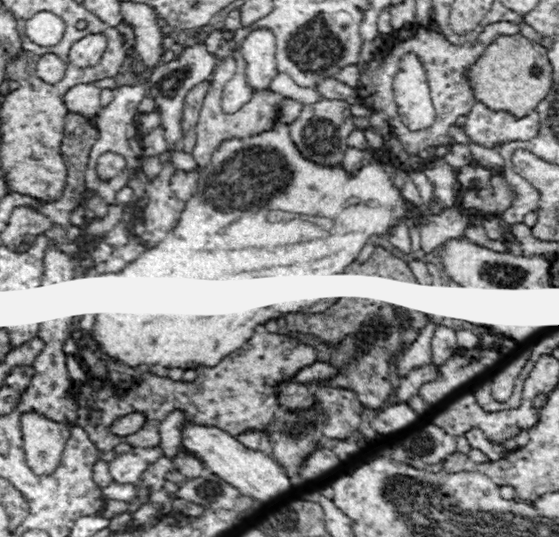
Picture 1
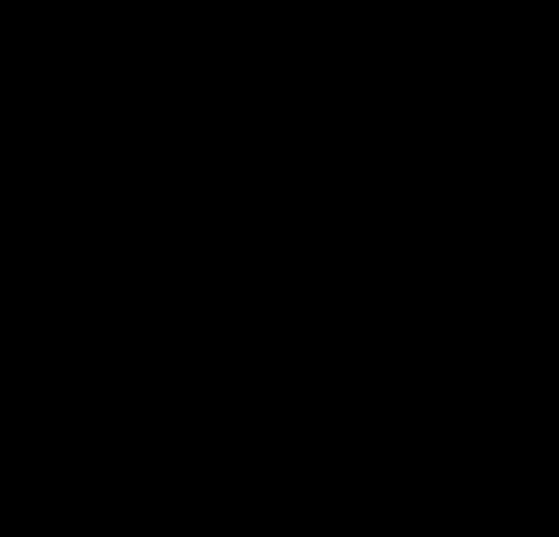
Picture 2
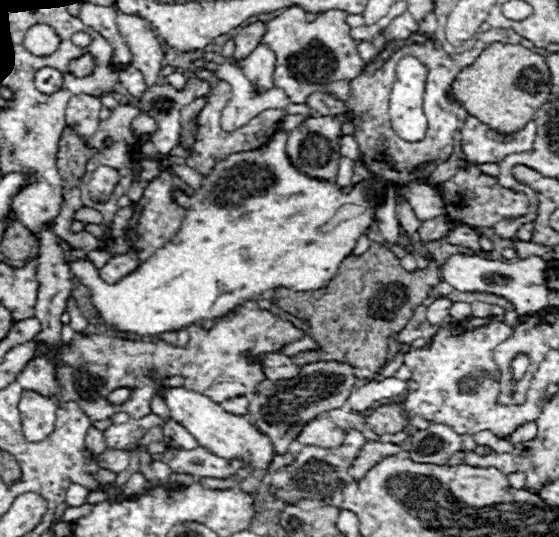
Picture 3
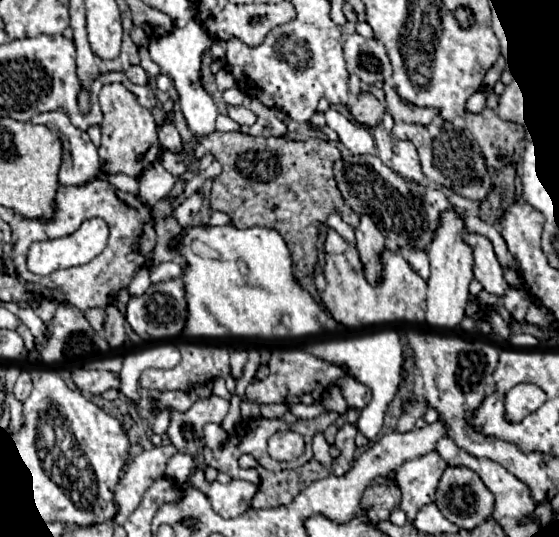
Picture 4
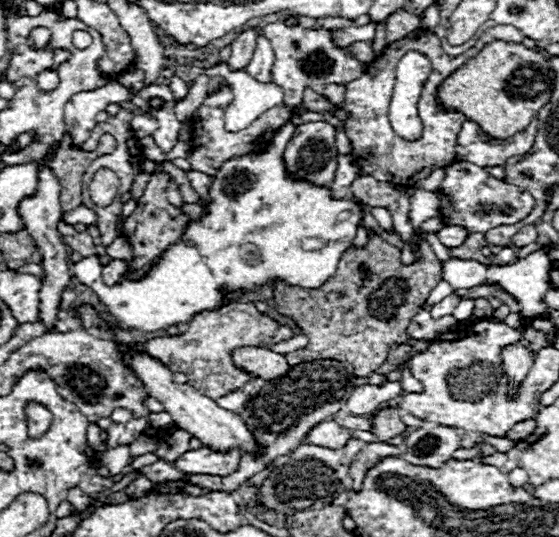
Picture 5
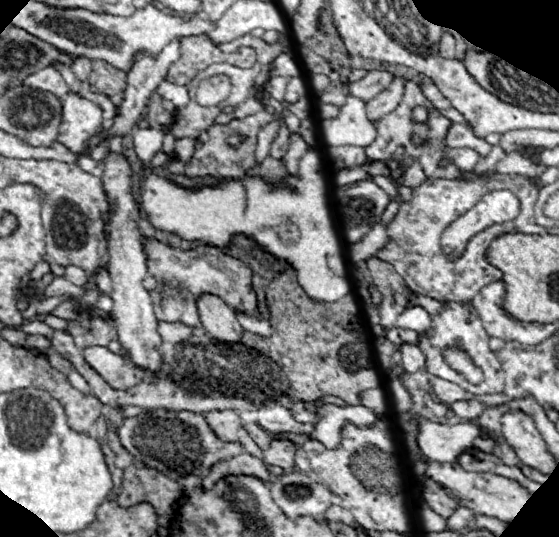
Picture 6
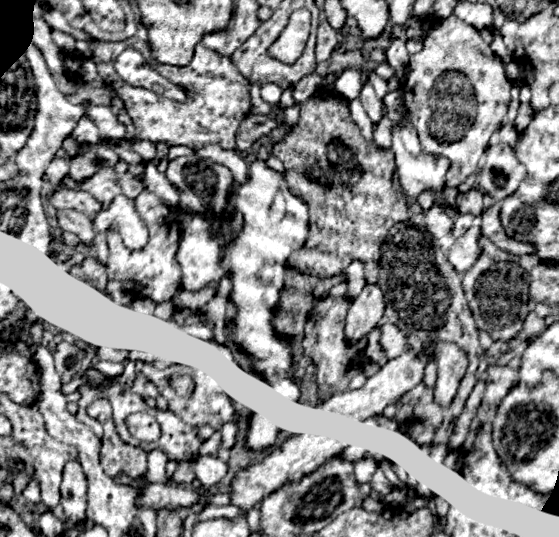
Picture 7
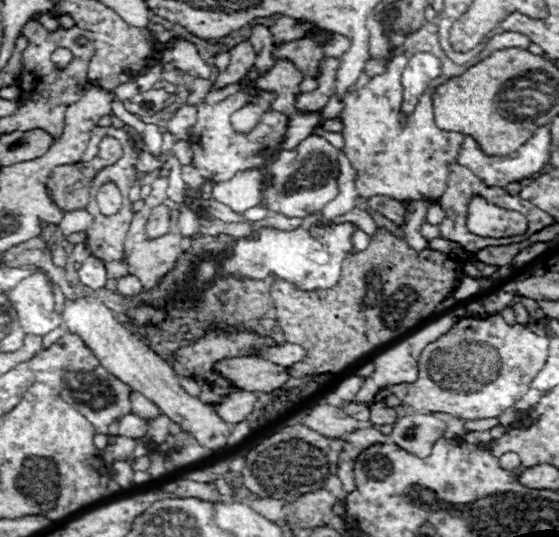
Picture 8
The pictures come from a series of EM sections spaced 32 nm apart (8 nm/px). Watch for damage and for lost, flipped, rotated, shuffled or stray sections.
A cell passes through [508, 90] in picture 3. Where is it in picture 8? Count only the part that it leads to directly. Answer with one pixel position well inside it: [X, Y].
[499, 102]

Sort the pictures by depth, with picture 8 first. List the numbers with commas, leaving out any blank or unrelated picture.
8, 7, 6, 5, 4, 3, 1

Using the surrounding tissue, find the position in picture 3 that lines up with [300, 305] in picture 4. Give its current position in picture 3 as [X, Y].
[255, 279]

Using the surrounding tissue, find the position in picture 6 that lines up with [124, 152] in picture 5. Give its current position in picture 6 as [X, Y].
[253, 74]

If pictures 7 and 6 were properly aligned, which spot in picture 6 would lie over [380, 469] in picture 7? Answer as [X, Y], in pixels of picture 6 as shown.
[72, 291]

